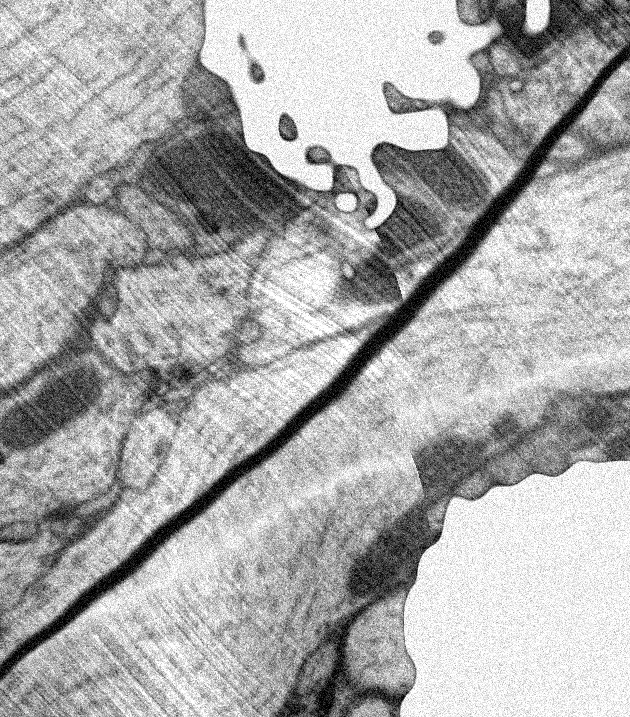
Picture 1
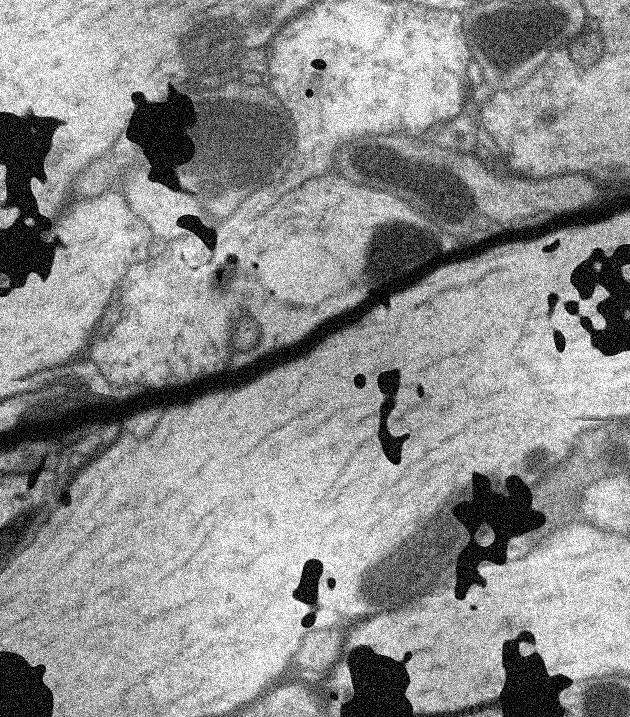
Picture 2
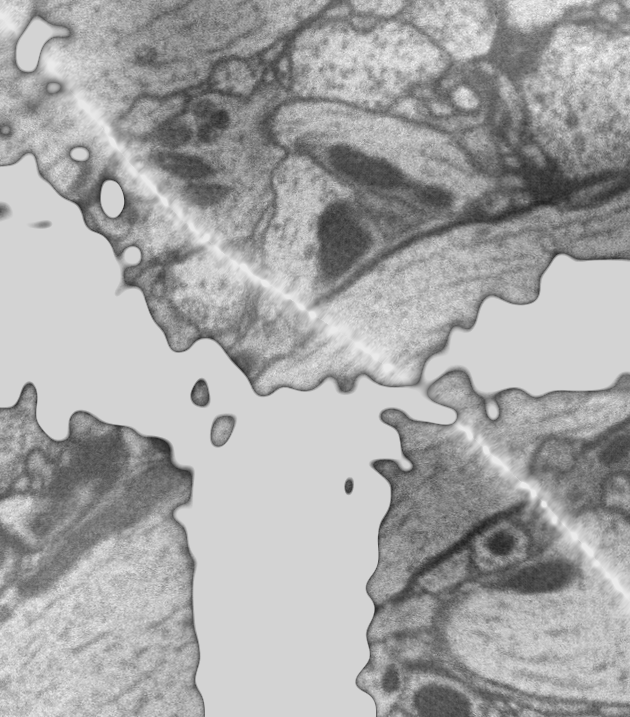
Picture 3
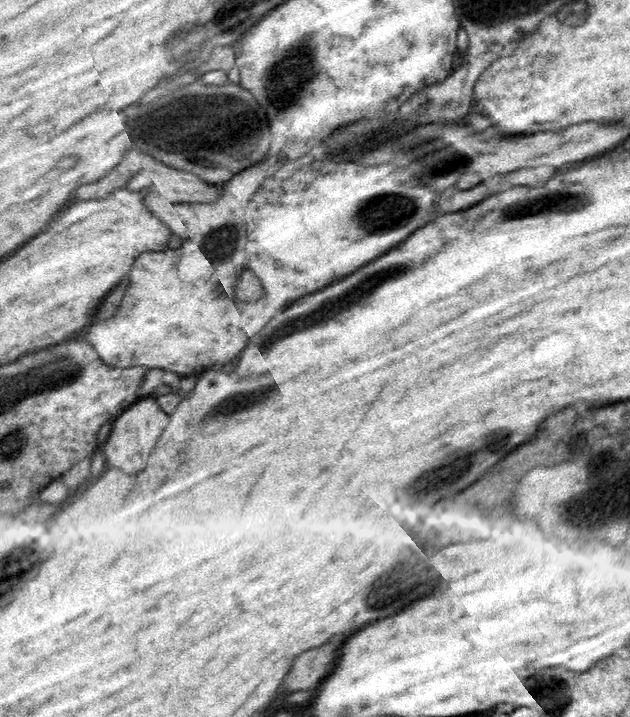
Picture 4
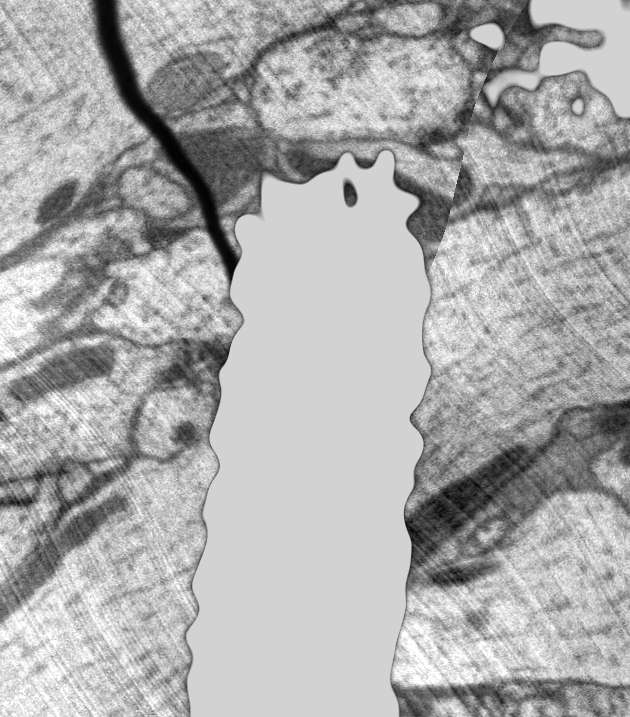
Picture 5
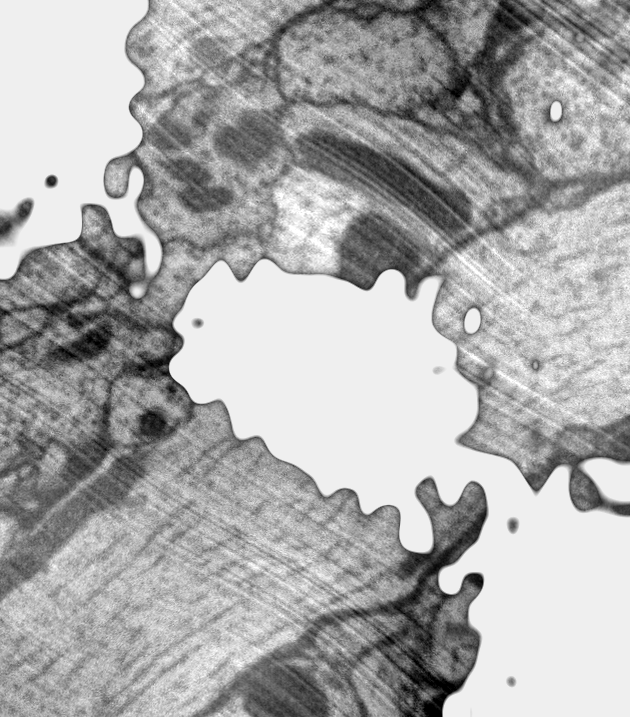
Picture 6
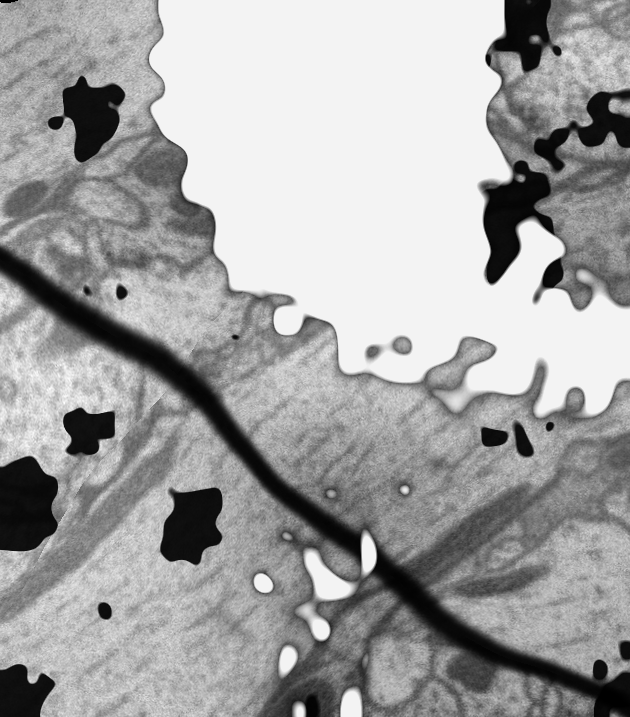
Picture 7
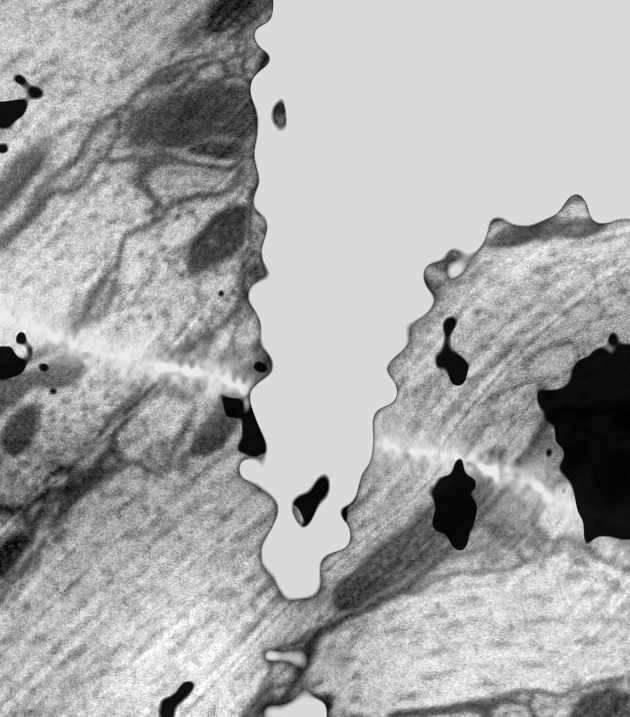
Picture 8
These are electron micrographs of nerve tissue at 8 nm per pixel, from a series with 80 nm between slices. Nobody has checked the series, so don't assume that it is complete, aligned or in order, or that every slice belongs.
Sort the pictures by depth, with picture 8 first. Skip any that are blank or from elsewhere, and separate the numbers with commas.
8, 4, 2, 1, 5, 7, 6, 3

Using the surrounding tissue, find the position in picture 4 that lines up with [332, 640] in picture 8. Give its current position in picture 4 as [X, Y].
[355, 642]

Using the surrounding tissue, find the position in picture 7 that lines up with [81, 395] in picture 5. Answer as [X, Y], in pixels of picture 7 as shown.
[92, 366]

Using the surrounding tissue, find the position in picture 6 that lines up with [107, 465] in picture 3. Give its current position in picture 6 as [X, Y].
[96, 446]

